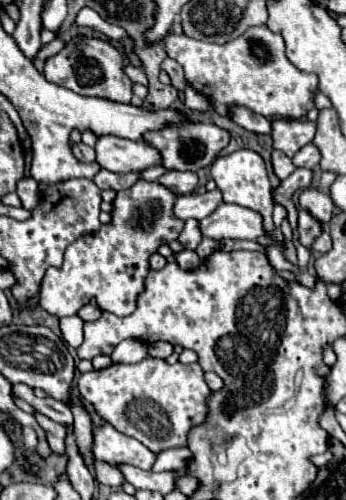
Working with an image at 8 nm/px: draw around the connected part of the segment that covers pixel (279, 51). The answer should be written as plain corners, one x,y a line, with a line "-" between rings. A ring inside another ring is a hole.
256,26
240,38
226,44
210,44
188,38
184,34
166,36
166,54
176,60
186,74
188,84
204,94
214,110
228,116
230,104
248,106
252,112
264,118
302,118
314,108
314,96
318,92
318,78
304,74
292,66
286,58
286,44
280,34
268,30
268,26
-
170,46
170,52
168,52
-
252,48
260,48
260,58

